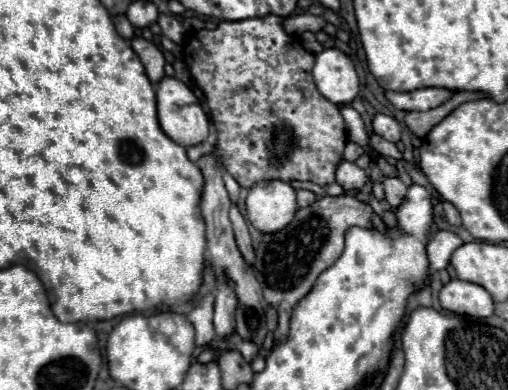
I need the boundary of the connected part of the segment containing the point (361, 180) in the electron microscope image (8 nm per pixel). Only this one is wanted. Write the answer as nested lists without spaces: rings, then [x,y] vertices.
[[[342,162],[336,170],[336,182],[346,190],[346,192],[354,192],[360,190],[366,184],[368,176],[362,168],[358,168],[352,162]]]

